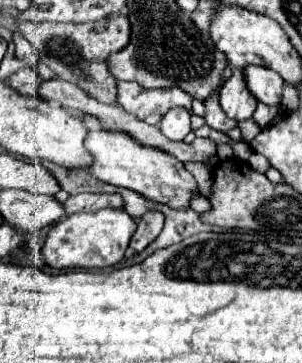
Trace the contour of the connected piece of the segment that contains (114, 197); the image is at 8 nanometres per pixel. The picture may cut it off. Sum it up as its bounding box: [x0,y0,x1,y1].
[65,193,123,215]

